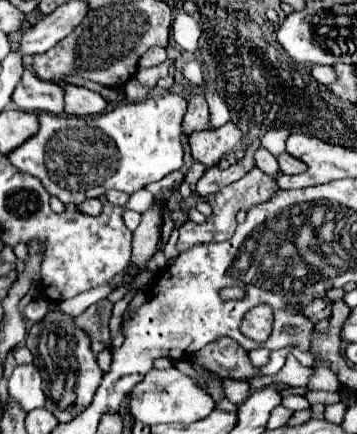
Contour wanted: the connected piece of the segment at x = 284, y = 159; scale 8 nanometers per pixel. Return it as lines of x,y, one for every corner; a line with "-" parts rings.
282,153
278,157
278,163
280,163
280,171
284,171
286,175
294,175
294,173
302,173
308,169
308,165
304,165
302,161
296,161
296,157
288,155
288,153

